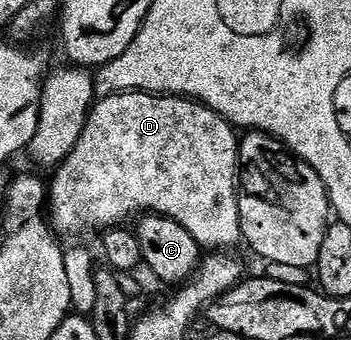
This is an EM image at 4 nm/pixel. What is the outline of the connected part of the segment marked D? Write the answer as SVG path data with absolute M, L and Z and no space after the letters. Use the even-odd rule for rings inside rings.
M111 93L93 104L82 135L78 135L78 143L74 143L74 151L70 151L67 159L57 165L51 174L53 177L52 181L50 177L46 202L50 210L50 224L60 235L80 233L83 229L103 231L123 226L137 215L159 213L186 227L186 231L190 231L190 235L194 235L205 250L231 250L231 245L241 244L242 241L239 155L240 143L234 126L198 101L154 93Z

